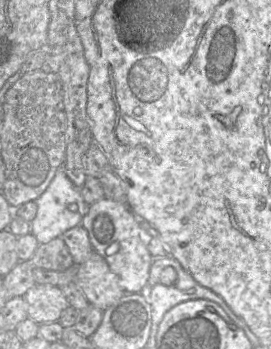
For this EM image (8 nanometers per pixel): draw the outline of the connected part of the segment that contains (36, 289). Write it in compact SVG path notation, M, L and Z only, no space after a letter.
M35 284L23 297L27 302L28 317L39 325L59 322L63 311L69 306L61 288L51 284Z

